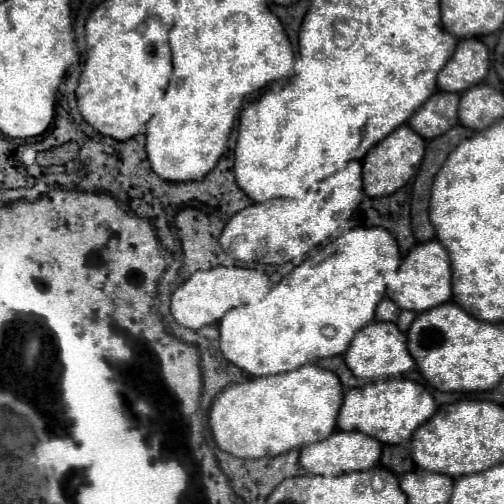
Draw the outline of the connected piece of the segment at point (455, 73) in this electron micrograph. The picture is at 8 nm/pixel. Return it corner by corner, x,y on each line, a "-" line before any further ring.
464,38
458,42
454,56
440,70
438,90
462,94
486,78
488,66
488,48
478,38

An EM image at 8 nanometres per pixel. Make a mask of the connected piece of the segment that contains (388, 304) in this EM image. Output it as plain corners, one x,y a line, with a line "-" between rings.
384,298
376,308
376,320
378,322
396,322
398,314
400,314
400,308
390,298

